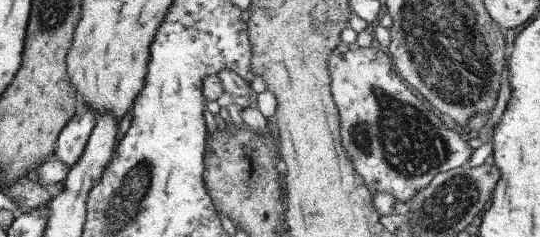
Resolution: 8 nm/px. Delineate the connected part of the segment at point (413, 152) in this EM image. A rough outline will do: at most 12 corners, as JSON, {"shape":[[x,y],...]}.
{"shape":[[383,50],[329,57],[343,148],[409,202],[474,150]]}

